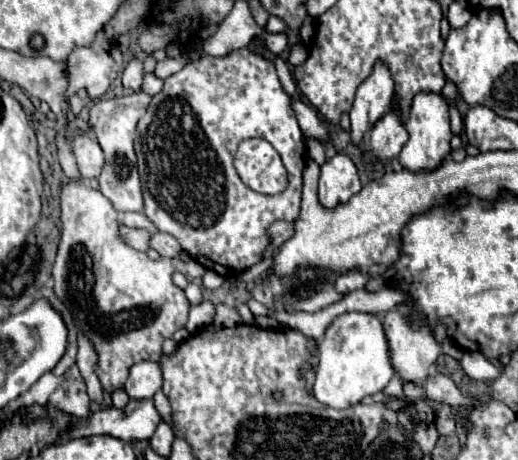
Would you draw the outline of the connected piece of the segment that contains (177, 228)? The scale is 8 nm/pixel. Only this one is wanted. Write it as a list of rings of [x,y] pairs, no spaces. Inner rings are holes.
[[[191,36],[185,52],[189,62],[183,70],[165,80],[161,94],[153,96],[145,116],[137,124],[135,154],[139,160],[141,192],[145,202],[143,212],[161,232],[177,238],[181,248],[201,266],[215,270],[221,276],[237,276],[261,260],[261,254],[269,244],[265,234],[269,224],[275,220],[293,222],[299,216],[301,172],[307,162],[305,136],[289,104],[289,94],[283,90],[271,60],[247,46],[233,50],[227,56],[207,56],[199,36]],[[245,138],[263,138],[279,152],[289,172],[289,188],[285,192],[265,196],[249,190],[249,186],[241,182],[233,158],[239,142]]]

